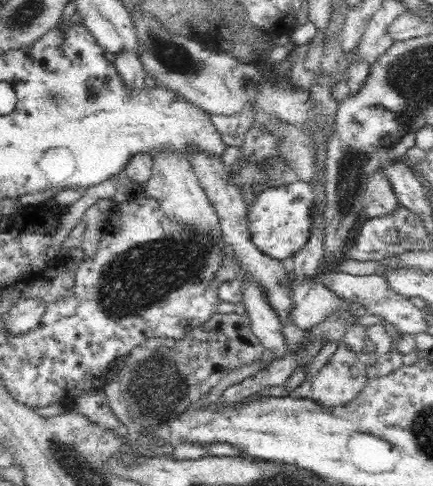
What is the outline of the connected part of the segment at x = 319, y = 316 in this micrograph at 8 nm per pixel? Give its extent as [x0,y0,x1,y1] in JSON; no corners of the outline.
[292,215,344,330]

